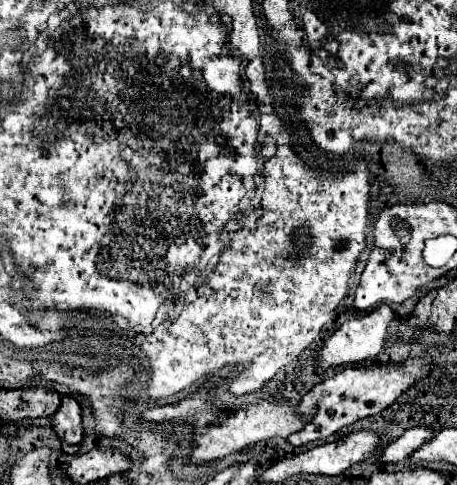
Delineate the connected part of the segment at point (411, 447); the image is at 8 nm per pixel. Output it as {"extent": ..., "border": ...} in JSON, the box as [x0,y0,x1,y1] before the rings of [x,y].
{"extent":[382,425,436,463],"border":[[[414,425],[406,429],[398,439],[394,439],[382,453],[382,463],[398,463],[410,459],[410,455],[422,447],[426,441],[430,441],[436,435],[436,429],[432,425]]]}

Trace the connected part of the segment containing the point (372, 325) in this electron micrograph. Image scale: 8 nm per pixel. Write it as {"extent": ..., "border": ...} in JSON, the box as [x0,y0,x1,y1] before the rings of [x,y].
{"extent":[318,305,396,369],"border":[[[380,305],[374,311],[368,311],[360,317],[354,317],[354,319],[342,323],[342,327],[326,341],[326,345],[318,357],[318,365],[326,369],[326,367],[336,367],[336,365],[350,365],[350,363],[380,355],[386,347],[388,329],[390,329],[392,321],[396,321],[396,313],[388,305]]]}

